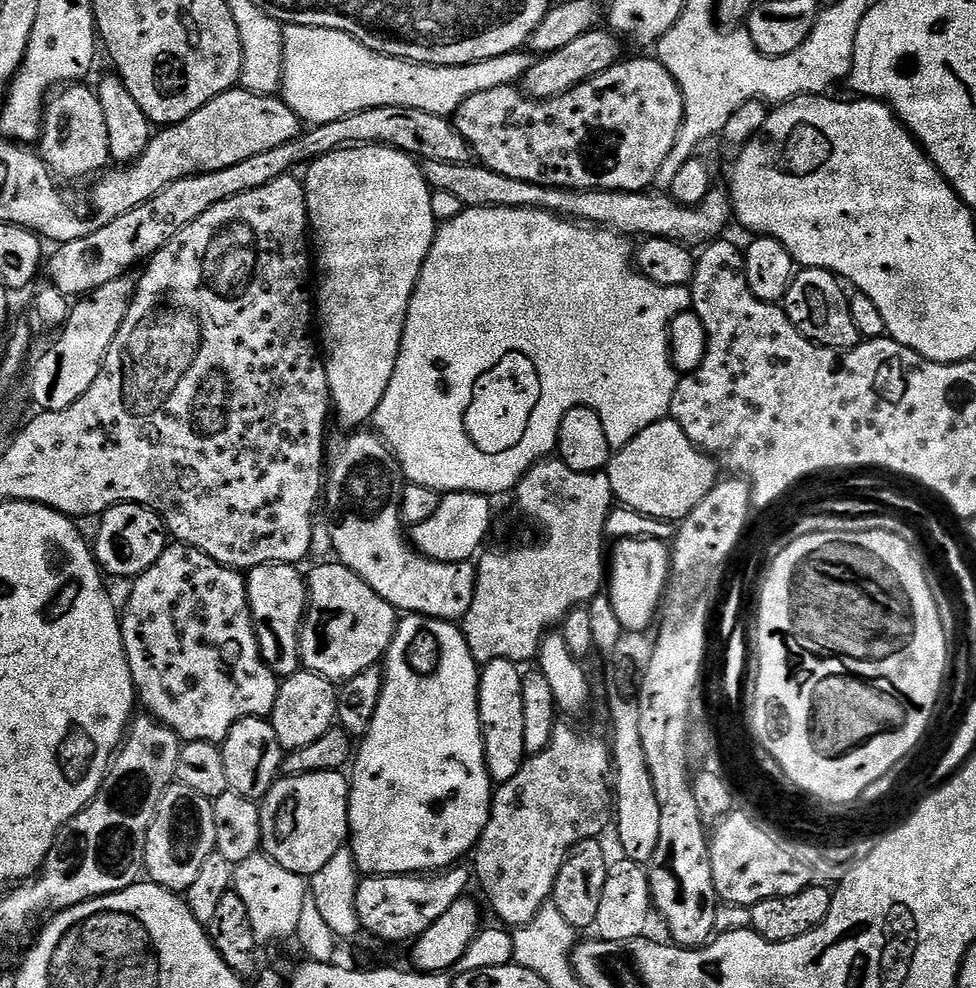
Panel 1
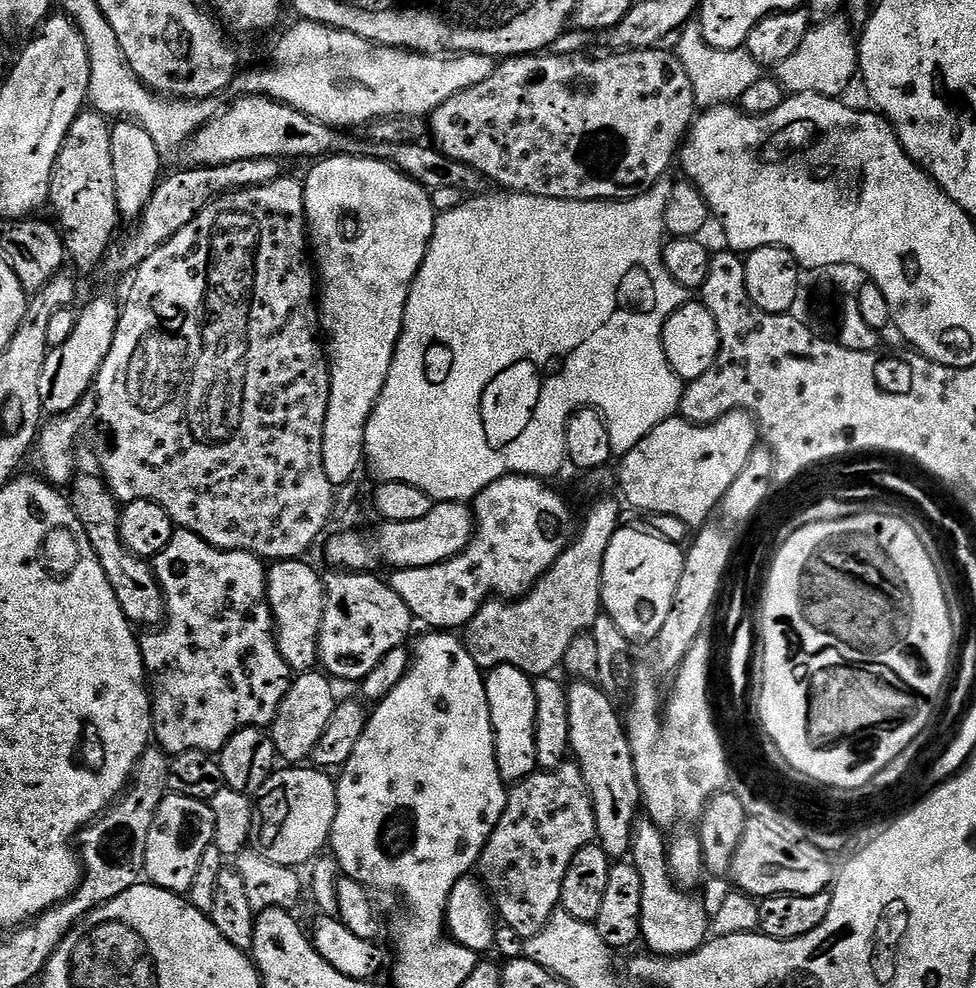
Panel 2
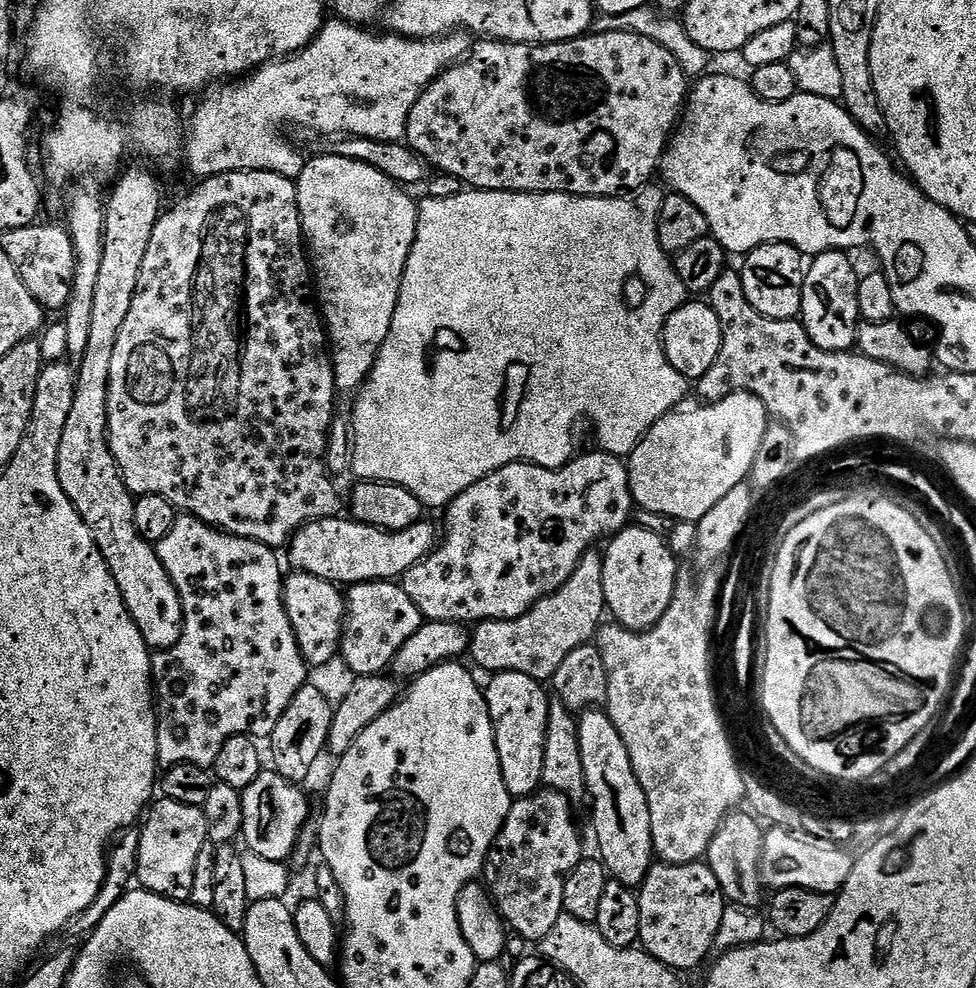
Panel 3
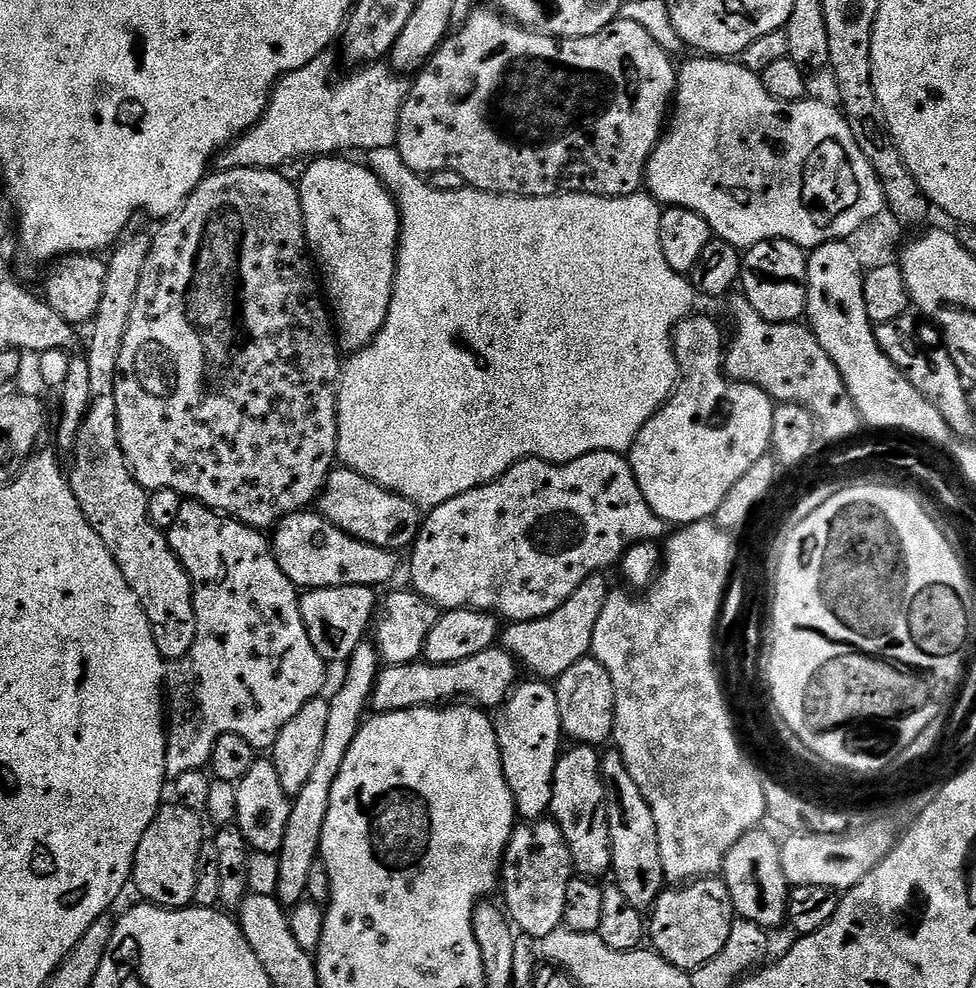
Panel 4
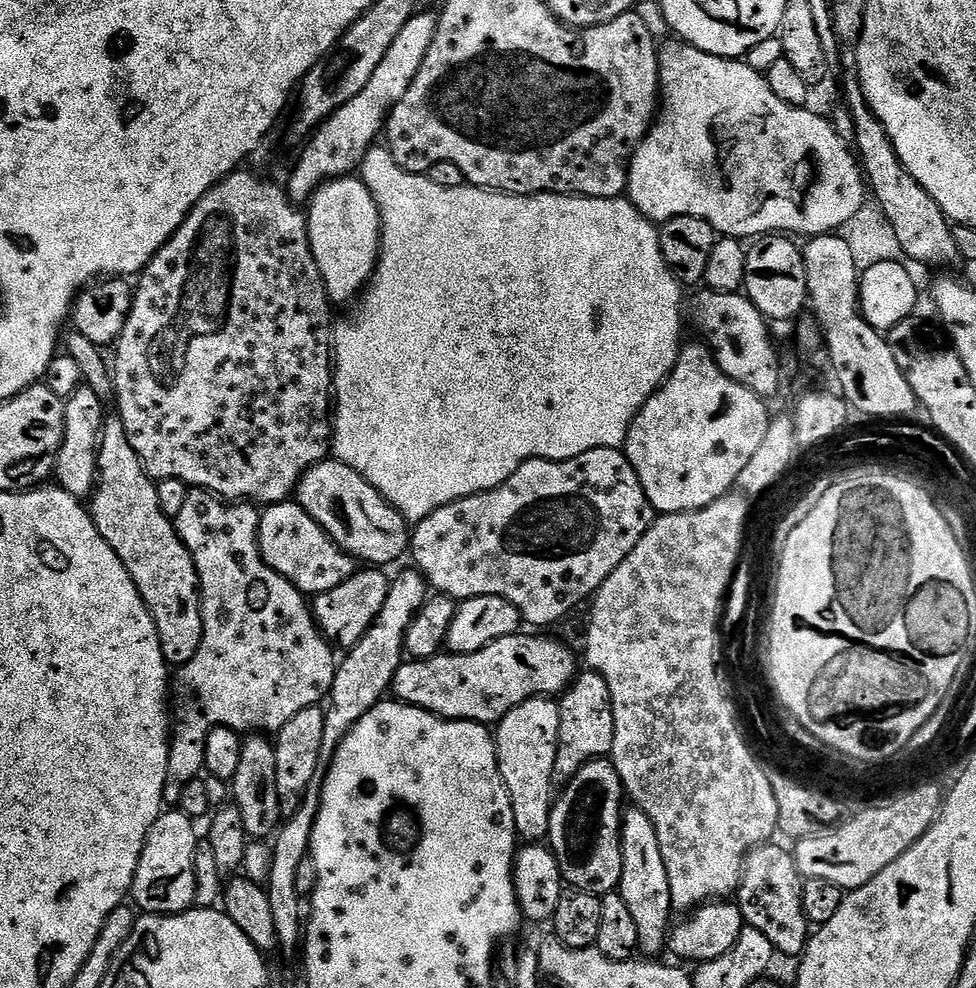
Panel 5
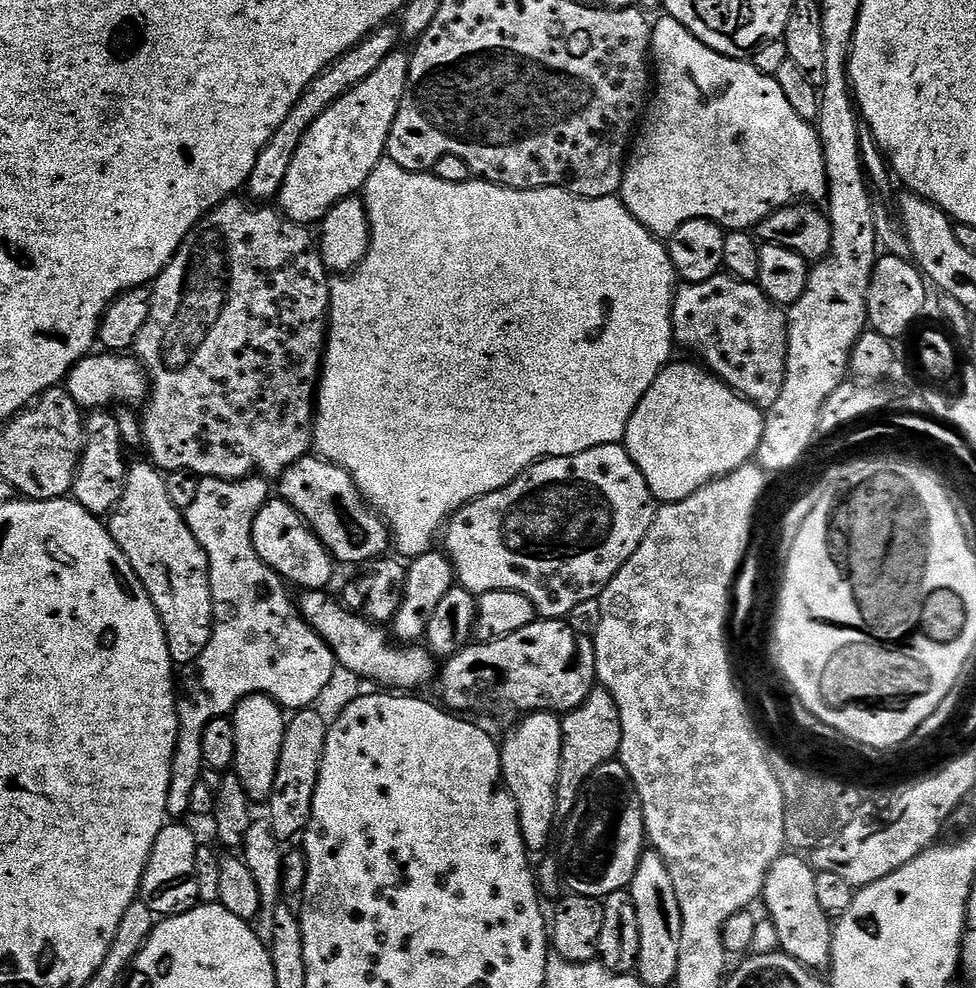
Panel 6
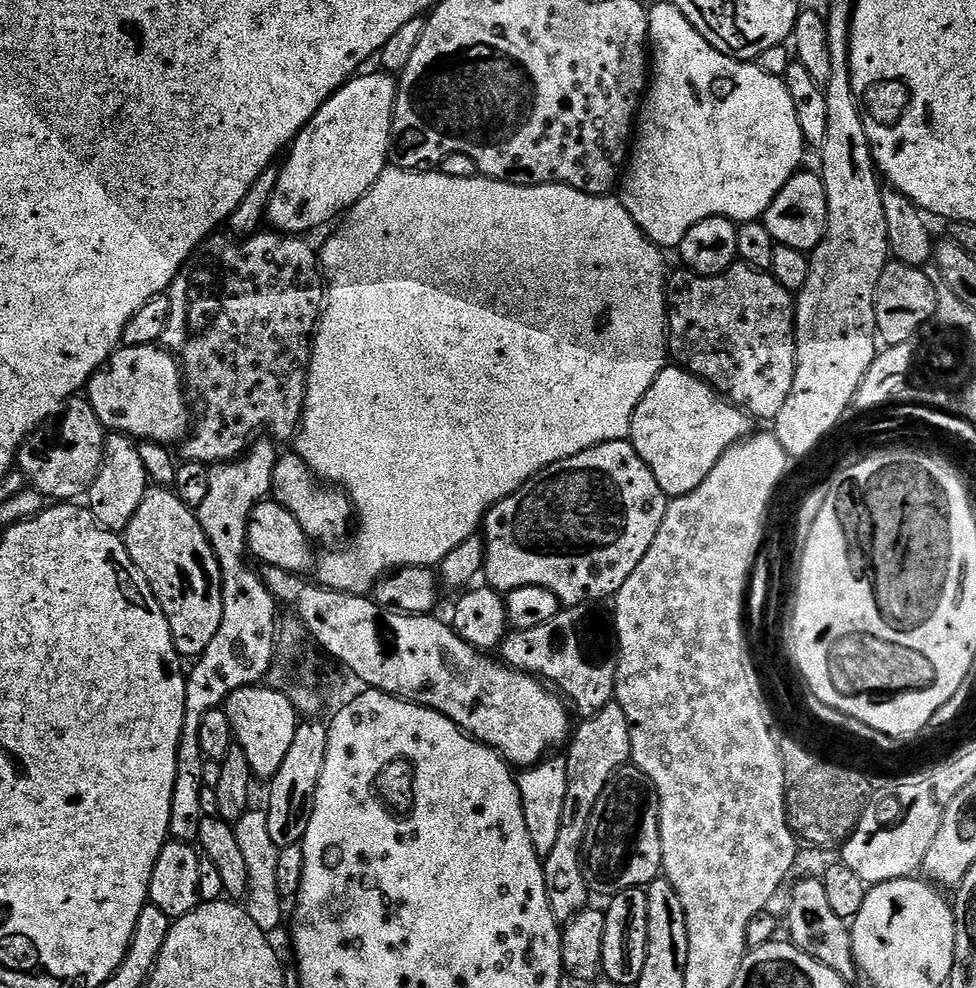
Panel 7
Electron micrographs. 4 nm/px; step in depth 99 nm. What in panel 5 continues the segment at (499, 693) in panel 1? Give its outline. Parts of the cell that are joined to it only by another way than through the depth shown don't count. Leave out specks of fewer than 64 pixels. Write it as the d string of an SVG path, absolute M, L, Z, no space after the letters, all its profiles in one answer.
M536 696L533 700L514 706L506 718L495 725L496 757L502 774L502 782L510 794L510 806L514 806L514 826L516 835L524 842L544 842L548 839L550 818L554 815L554 781L556 771L556 747L558 746L558 726L560 725L560 705L555 699Z

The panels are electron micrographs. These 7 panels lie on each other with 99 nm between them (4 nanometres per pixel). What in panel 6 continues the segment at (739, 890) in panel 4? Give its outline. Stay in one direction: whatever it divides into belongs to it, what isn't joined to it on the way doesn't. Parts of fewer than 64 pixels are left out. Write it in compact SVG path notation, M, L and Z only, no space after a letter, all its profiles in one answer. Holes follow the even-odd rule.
M786 852L776 859L764 883L772 884L776 892L763 892L762 904L768 919L776 928L779 949L809 971L823 972L822 970L827 971L831 967L833 925L818 906L814 889L815 873L815 869L805 857L802 859ZM778 900L784 900L784 914L774 914Z

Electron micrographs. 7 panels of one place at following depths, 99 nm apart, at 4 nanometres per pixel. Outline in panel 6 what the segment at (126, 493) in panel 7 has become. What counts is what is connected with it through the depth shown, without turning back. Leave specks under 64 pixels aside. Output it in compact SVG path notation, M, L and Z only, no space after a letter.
M92 410L84 421L84 453L72 483L71 499L81 504L90 514L107 517L122 498L124 482L128 477L129 461L124 461L126 447L118 432L118 422L108 410Z

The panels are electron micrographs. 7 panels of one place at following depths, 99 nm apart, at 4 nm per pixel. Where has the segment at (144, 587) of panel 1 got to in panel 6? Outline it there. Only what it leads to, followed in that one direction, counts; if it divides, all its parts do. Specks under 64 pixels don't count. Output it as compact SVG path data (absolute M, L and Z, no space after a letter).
M259 474L244 480L201 479L198 498L194 498L194 503L186 513L190 530L208 559L212 591L212 637L210 642L206 642L206 650L202 650L195 665L185 671L188 673L184 676L184 684L182 680L178 688L176 713L180 715L180 725L168 791L168 815L172 818L189 815L190 793L202 776L202 734L210 722L231 717L239 704L250 696L269 696L285 710L311 709L315 705L312 703L327 690L332 675L338 672L336 655L301 618L293 597L292 600L288 597L289 589L285 581L274 569L268 568L254 550L254 518L258 518L258 510L262 510L262 506L270 499L268 484L269 481Z

